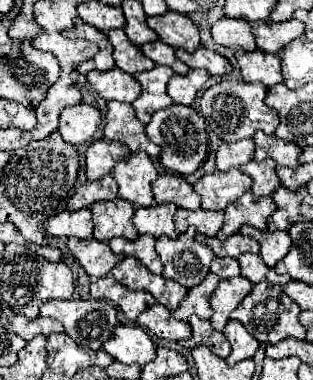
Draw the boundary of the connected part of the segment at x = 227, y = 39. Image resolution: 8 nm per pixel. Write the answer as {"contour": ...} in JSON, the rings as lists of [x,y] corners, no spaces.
{"contour":[[[219,18],[213,28],[211,28],[211,34],[213,34],[213,40],[221,46],[227,46],[227,48],[243,48],[247,52],[255,50],[255,40],[253,40],[253,32],[251,32],[251,24],[245,22],[245,20],[239,20],[239,18]]]}

